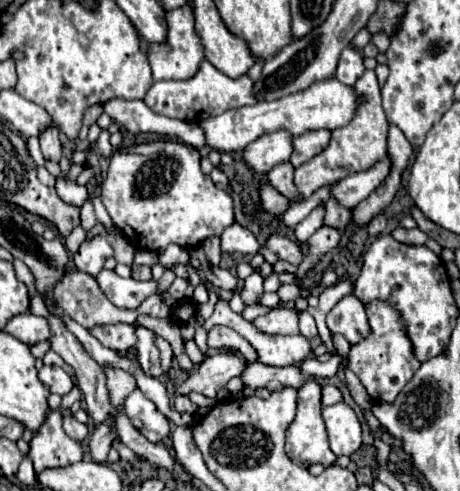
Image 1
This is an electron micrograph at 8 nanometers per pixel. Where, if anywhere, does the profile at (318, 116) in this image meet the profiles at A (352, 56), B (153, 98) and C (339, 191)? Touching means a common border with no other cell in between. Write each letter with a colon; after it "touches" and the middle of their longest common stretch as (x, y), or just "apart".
A: touches (341, 82)
B: touches (227, 110)
C: apart

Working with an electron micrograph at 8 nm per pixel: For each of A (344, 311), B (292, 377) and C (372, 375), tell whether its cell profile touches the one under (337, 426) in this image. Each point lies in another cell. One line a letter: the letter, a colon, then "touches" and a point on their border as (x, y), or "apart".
A: apart
B: apart
C: apart

